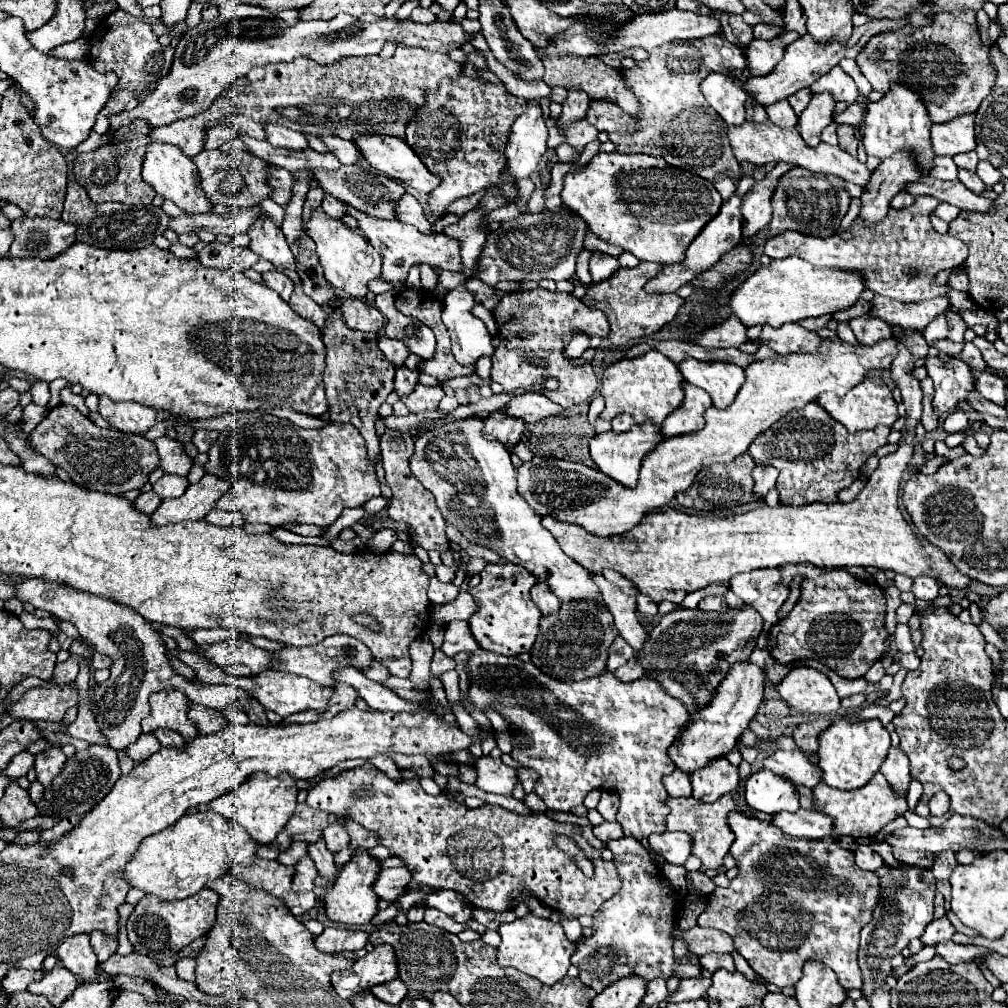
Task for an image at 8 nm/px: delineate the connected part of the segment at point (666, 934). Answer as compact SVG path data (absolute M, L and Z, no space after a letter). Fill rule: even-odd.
M617 838L609 840L607 848L613 852L615 868L619 870L621 890L615 898L609 898L593 916L593 936L581 942L575 942L575 954L571 964L579 966L589 956L599 956L603 960L601 972L581 970L579 978L583 984L591 986L595 992L601 992L619 978L637 974L645 980L679 976L679 978L699 978L701 968L695 964L695 958L675 960L671 952L671 928L675 924L673 912L677 908L677 892L663 872L653 864L649 852L635 838Z

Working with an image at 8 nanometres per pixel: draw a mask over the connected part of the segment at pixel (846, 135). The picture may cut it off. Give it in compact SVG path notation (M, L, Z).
M847 124L839 126L839 128L837 128L837 138L839 138L839 146L841 146L845 152L849 152L851 156L857 156L859 140L857 140L857 136L855 136L855 128L853 128L853 126L847 126Z

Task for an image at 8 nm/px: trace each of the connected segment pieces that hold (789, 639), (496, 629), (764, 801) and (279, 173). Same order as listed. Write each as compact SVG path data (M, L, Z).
M809 562L805 564L791 564L791 566L781 566L779 572L783 574L783 582L791 584L795 576L803 576L801 586L801 598L797 600L795 608L791 614L783 620L779 620L771 630L769 630L769 640L767 640L767 650L771 656L775 656L777 662L781 664L793 664L801 658L811 658L827 668L831 668L835 674L841 678L859 678L863 676L875 660L881 658L885 646L885 638L889 636L883 620L885 620L885 592L881 586L873 582L859 580L845 568L835 568L835 570L823 570L817 566L811 566Z
M501 558L497 564L487 564L481 570L481 582L469 590L479 602L479 612L469 618L469 628L483 650L503 656L517 656L531 650L539 634L541 620L541 612L531 600L529 592L535 584L535 578L531 578L523 566L507 562L505 558Z
M759 770L747 778L745 800L751 808L765 814L799 810L799 794L795 786L787 778L777 776L771 770Z
M273 168L269 182L273 186L273 194L271 200L277 202L281 208L287 206L287 200L291 200L291 182L293 182L293 174L283 170L283 168Z

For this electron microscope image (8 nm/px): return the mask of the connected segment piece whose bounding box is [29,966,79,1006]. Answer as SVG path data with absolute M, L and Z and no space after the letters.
M55 966L51 972L45 974L43 980L33 982L29 986L29 992L43 994L53 1006L61 1006L67 998L71 998L77 986L79 986L79 980L67 968Z

